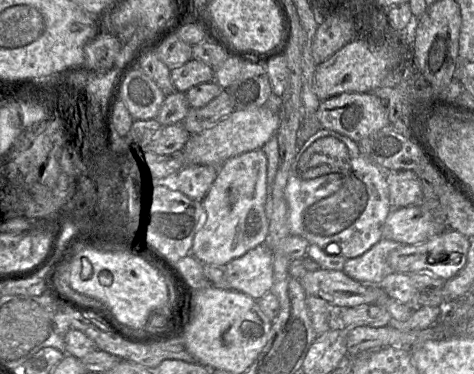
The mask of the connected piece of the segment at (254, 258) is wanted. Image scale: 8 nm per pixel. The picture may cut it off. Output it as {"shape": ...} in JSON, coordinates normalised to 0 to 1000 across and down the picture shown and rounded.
{"shape":[[[561,652],[544,655],[473,709],[485,773],[546,802],[576,762],[574,674]]]}

